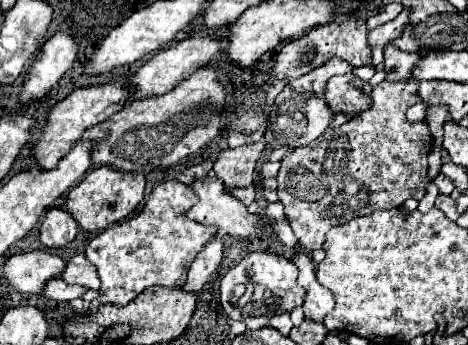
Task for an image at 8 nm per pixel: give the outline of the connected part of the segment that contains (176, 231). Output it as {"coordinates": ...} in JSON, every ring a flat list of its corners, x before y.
{"coordinates":[[175,179,159,183,141,213,101,231,89,241,85,257,97,267,101,287,99,297,89,303,89,313,95,315,101,305,123,307,151,285,173,287,183,275,183,267,193,261,197,251,217,233,215,227,205,227,187,219,183,213,197,201,189,185]]}

